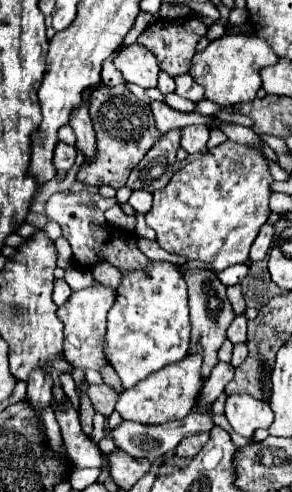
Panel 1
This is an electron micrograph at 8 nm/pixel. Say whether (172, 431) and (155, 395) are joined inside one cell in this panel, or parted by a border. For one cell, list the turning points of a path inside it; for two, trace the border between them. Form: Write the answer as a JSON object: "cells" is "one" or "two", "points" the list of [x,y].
{"cells":"two","points":[[123,419],[141,424],[164,424],[175,420],[182,420],[183,418],[185,418],[185,416],[188,416],[191,413]]}

